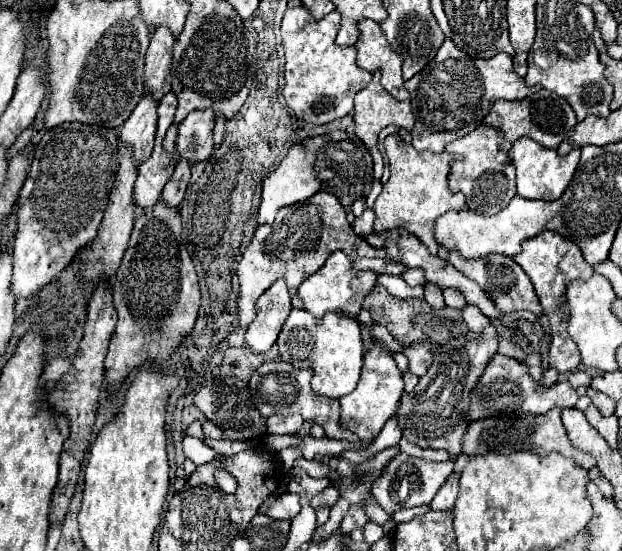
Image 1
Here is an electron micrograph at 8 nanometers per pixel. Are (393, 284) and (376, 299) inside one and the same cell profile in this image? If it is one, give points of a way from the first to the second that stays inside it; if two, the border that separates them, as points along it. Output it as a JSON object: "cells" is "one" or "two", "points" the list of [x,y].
{"cells":"two","points":[[378,283],[382,284],[389,291],[389,294],[392,294],[397,298],[409,299],[424,297]]}

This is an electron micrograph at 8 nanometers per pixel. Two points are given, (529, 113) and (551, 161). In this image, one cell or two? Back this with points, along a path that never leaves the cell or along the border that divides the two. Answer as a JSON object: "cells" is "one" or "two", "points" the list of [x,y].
{"cells":"two","points":[[507,153],[511,149],[513,142],[522,137],[531,138],[531,140],[534,140],[537,144],[540,144],[545,148],[556,149]]}

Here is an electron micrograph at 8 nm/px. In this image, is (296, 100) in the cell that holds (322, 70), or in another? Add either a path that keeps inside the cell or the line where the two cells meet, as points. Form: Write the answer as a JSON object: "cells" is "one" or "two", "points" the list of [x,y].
{"cells":"one","points":[[310,88]]}

